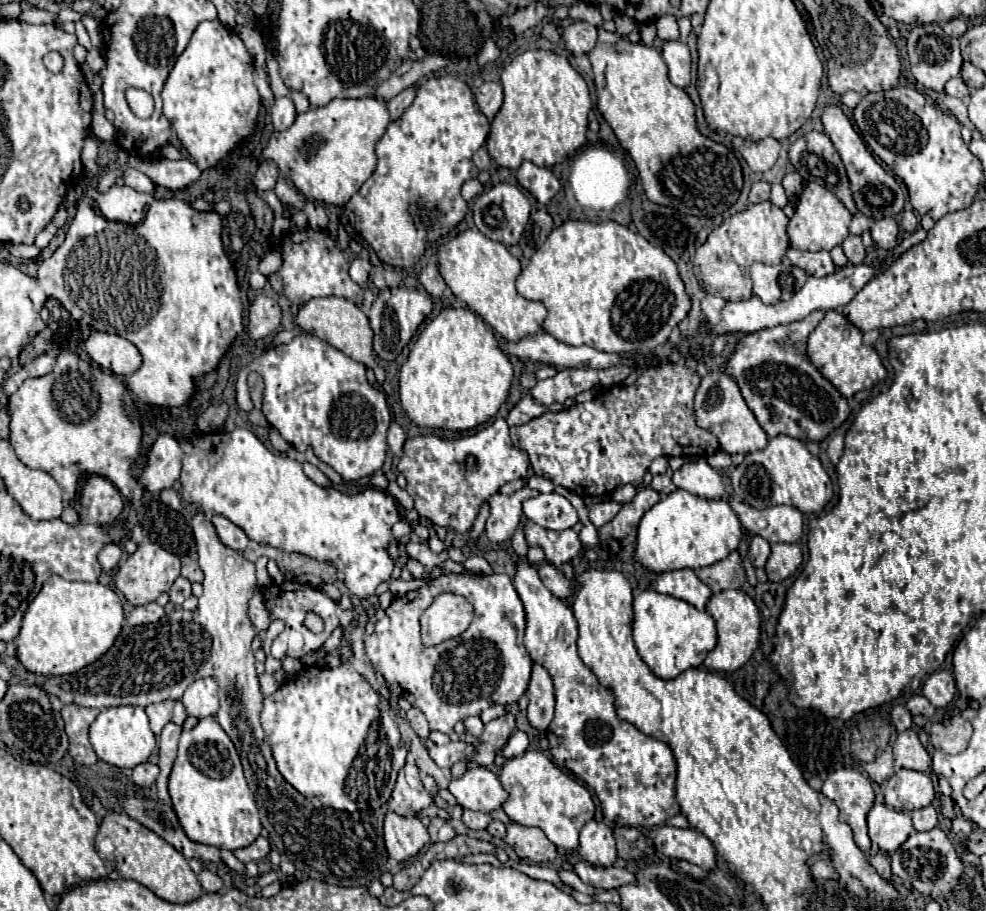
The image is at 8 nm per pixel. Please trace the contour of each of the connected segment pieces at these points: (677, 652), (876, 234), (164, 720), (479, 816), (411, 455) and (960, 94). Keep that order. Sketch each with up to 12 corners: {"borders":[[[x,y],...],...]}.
{"borders":[[[654,590],[634,598],[632,636],[658,678],[716,646],[708,612]],[[894,218],[876,220],[870,228],[876,246],[892,250],[898,244]],[[174,700],[146,706],[156,736],[170,722]],[[464,810],[470,830],[484,830],[492,818],[484,812]],[[496,418],[458,440],[408,438],[414,508],[468,532],[480,504],[526,476]],[[960,76],[946,84],[946,94],[966,98],[970,88]]]}

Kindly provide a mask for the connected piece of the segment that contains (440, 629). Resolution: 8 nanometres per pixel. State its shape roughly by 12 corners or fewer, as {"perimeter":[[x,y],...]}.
{"perimeter":[[444,592],[420,624],[424,646],[452,640],[472,624],[472,604]]}

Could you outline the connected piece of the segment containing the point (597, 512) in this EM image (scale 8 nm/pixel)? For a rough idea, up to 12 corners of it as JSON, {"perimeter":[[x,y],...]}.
{"perimeter":[[604,500],[590,506],[590,520],[596,528],[608,524],[622,506]]}

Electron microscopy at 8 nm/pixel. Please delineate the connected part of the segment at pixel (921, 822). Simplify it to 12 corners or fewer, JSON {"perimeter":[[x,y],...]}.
{"perimeter":[[932,806],[910,812],[914,828],[932,830],[938,824]]}

